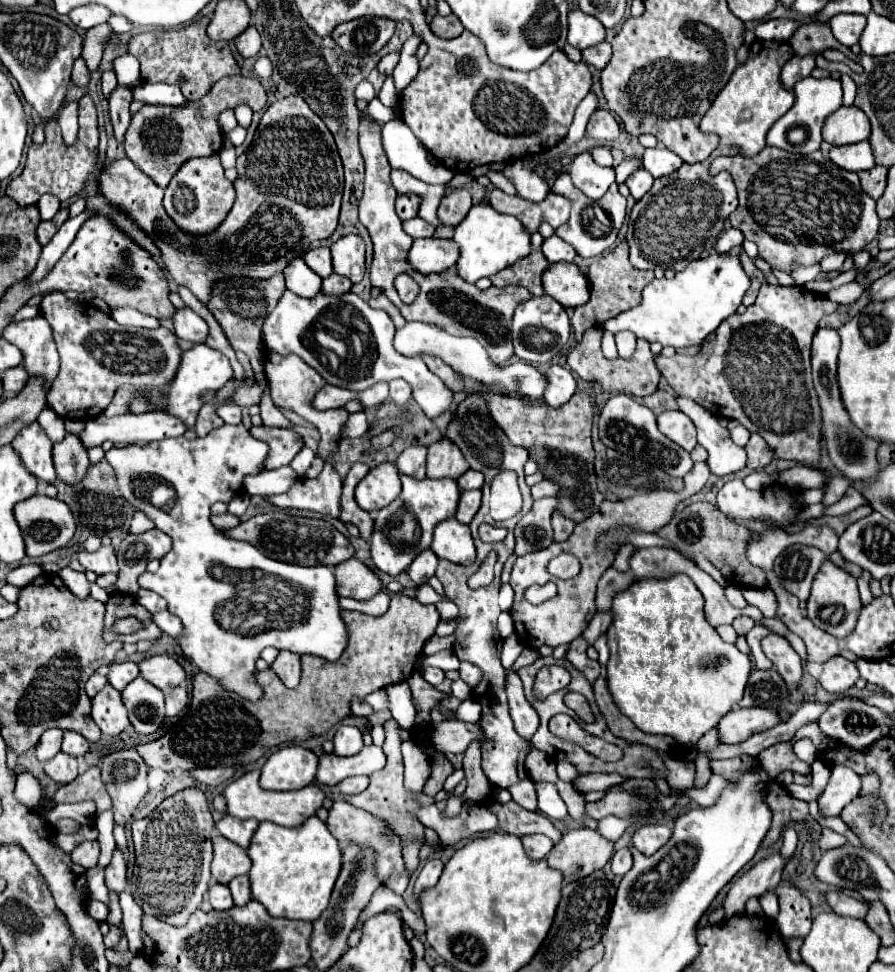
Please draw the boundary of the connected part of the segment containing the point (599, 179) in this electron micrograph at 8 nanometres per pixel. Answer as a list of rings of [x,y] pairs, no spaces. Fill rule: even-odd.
[[[582,152],[572,160],[570,176],[574,186],[580,188],[588,198],[600,200],[614,182],[614,168],[602,168],[594,162],[590,152]]]

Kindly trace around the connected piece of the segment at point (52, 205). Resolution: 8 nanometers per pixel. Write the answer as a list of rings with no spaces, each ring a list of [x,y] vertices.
[[[44,194],[44,198],[38,202],[38,210],[42,220],[50,220],[60,210],[60,200],[56,200],[52,194]]]

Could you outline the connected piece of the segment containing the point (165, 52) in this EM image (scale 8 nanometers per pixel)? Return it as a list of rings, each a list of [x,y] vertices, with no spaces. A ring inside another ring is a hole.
[[[204,16],[198,22],[192,22],[180,30],[158,30],[158,32],[142,32],[128,40],[128,54],[136,56],[140,62],[142,82],[164,82],[176,84],[182,76],[186,82],[182,84],[182,94],[186,100],[200,100],[208,94],[208,90],[226,76],[238,76],[240,66],[228,46],[228,42],[212,44],[206,34],[210,18]]]

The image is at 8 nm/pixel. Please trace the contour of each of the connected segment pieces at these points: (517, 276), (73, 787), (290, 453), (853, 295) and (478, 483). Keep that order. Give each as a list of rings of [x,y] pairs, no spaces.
[[[530,252],[528,256],[520,258],[516,264],[504,268],[500,274],[492,276],[492,284],[496,288],[504,286],[524,286],[528,288],[534,296],[542,296],[542,272],[548,268],[548,260],[544,258],[542,252]]]
[[[92,766],[88,772],[80,774],[74,782],[60,786],[50,800],[54,806],[62,804],[62,802],[92,800],[92,802],[96,802],[96,816],[102,814],[104,810],[112,808],[110,798],[108,798],[104,784],[100,780],[100,766]]]
[[[252,426],[250,434],[258,440],[268,442],[270,452],[264,462],[266,470],[288,466],[294,456],[304,448],[304,440],[292,428],[270,428],[270,426]]]
[[[854,281],[840,288],[835,288],[827,292],[825,296],[838,304],[851,304],[856,301],[864,292],[864,287]]]
[[[468,470],[458,478],[458,486],[460,490],[472,490],[472,488],[482,488],[484,484],[484,474],[480,474],[478,470]]]

